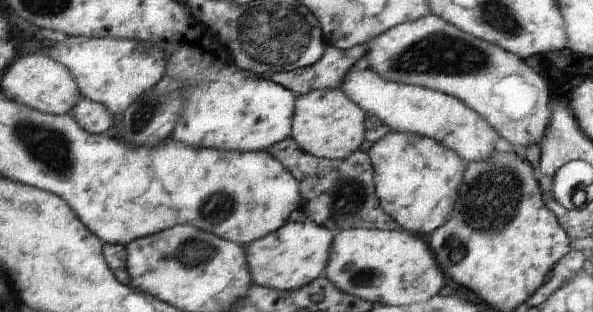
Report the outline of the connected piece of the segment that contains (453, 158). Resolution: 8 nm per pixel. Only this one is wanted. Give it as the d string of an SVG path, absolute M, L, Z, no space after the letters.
M388 131L384 137L372 143L367 153L373 167L373 179L379 204L384 213L399 223L402 229L427 238L452 217L458 187L462 183L467 166L467 163L454 151L450 151L448 147L444 147L438 141L428 139L428 137L422 139L414 133Z

